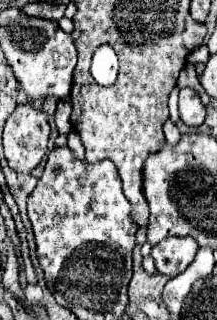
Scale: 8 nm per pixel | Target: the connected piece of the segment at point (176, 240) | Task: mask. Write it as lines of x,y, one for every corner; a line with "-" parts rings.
166,237
166,241
160,241
152,247
152,259
156,263
158,273
164,273
168,277
176,277
190,265
196,257
198,243
192,237

